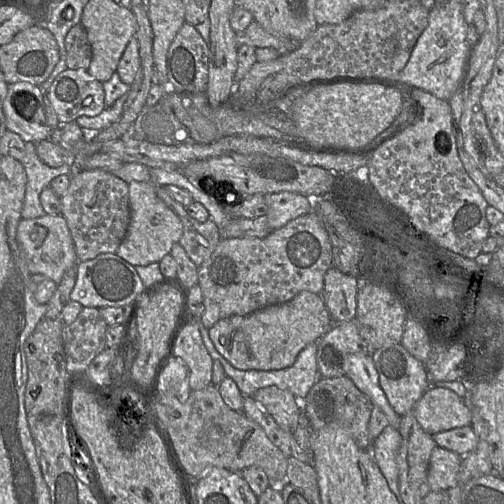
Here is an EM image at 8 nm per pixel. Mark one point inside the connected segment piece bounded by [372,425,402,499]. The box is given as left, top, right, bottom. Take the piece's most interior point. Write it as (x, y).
(386, 446)

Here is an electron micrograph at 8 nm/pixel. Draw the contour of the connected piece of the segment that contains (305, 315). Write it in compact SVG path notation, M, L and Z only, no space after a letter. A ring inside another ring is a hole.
M302 291L288 302L270 305L248 315L220 319L208 329L208 334L218 353L234 368L271 371L292 366L299 353L308 344L317 342L332 325L332 319L322 296L309 291Z

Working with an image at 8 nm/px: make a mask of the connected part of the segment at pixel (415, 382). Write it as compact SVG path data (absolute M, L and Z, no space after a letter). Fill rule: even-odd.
M401 343L387 344L372 351L371 356L379 376L379 385L392 408L400 416L412 411L425 391L432 386L424 363L411 356Z

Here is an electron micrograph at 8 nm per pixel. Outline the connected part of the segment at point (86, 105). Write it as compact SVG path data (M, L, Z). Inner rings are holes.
M66 69L53 81L46 94L60 123L78 117L94 117L104 109L104 89L85 69Z

